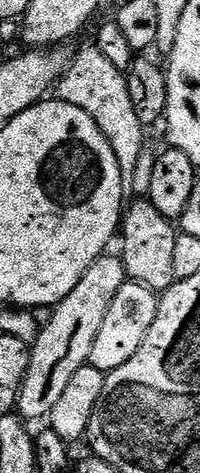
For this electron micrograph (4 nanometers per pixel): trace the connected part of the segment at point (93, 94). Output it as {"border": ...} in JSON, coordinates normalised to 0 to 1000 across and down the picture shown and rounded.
{"border":[[[445,97],[360,121],[340,146],[275,184],[275,199],[300,214],[415,228],[495,262],[595,338],[605,385],[645,402],[695,326],[725,311],[730,277],[695,245],[655,228],[655,203],[635,195],[620,150],[575,144],[555,127],[520,125],[475,97]]]}

